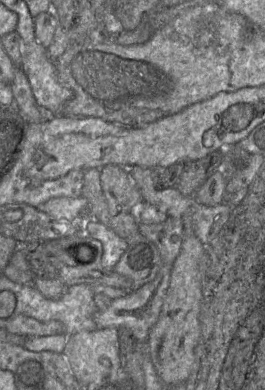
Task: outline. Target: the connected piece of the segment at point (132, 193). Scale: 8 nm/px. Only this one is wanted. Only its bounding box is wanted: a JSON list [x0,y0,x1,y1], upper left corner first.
[100,165,143,215]

